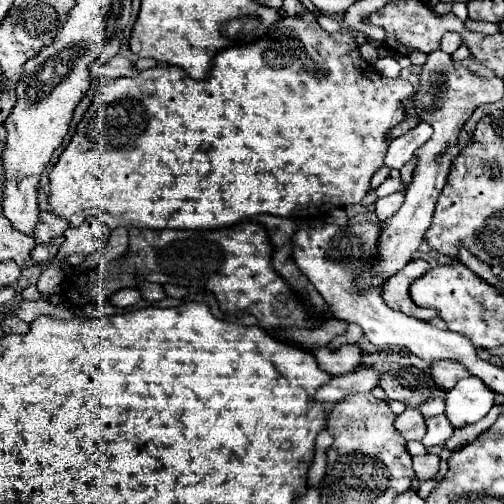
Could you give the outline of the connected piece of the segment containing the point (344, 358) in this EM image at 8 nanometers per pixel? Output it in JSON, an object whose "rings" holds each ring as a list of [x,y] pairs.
{"rings":[[[346,344],[336,350],[330,350],[328,346],[324,346],[324,348],[314,348],[312,352],[320,368],[324,368],[332,376],[340,376],[340,374],[356,370],[362,364],[362,356],[364,356],[358,344]]]}

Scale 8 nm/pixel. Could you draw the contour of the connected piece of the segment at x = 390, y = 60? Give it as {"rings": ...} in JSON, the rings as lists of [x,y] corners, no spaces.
{"rings":[[[393,55],[388,56],[388,58],[380,58],[380,60],[374,64],[374,68],[376,68],[382,76],[386,76],[386,78],[396,78],[396,76],[400,76],[400,64],[398,64]]]}

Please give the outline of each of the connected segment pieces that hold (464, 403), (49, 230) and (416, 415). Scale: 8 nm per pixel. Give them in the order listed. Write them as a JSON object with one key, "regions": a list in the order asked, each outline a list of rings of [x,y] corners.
{"regions":[[[[474,376],[462,378],[446,396],[446,418],[450,420],[450,424],[454,428],[474,424],[490,412],[490,408],[494,406],[494,400],[496,400],[496,392],[492,392],[488,386],[484,386],[484,382],[480,378],[474,378]]],[[[40,212],[40,222],[36,226],[36,232],[34,232],[34,240],[38,244],[48,244],[52,242],[54,238],[62,236],[64,230],[68,228],[68,222],[58,218],[56,214],[52,212]]],[[[406,408],[400,416],[396,416],[394,426],[406,440],[422,440],[424,434],[426,434],[424,416],[418,410],[412,410],[412,408]]]]}

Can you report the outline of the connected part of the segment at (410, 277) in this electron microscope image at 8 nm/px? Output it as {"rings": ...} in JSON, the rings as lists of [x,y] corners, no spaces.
{"rings":[[[426,260],[408,262],[400,272],[396,272],[396,276],[386,280],[384,302],[394,310],[400,310],[404,314],[410,314],[410,316],[416,316],[416,318],[422,318],[422,320],[436,318],[434,308],[420,308],[420,306],[412,304],[412,296],[410,296],[412,282],[418,276],[426,274],[428,270],[430,270],[430,264]]]}

